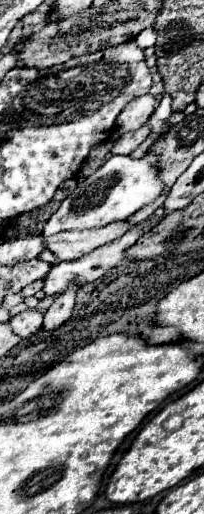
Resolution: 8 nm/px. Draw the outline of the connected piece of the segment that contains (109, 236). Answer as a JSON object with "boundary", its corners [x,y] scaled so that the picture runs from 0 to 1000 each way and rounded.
{"boundary":[[[554,430],[515,442],[475,442],[475,446],[407,446],[407,449],[299,449],[270,453],[250,461],[221,465],[230,484],[250,492],[270,492],[270,500],[289,508],[328,508],[328,504],[368,504],[397,500],[407,492],[515,477],[534,469],[564,469],[583,461],[603,461],[613,453],[632,453],[652,442],[652,434],[613,430]]]}

